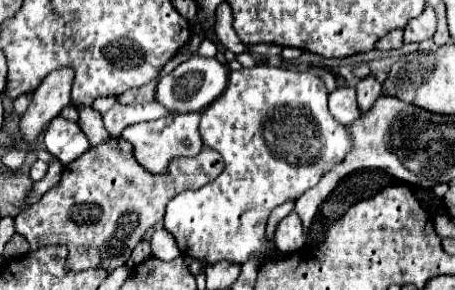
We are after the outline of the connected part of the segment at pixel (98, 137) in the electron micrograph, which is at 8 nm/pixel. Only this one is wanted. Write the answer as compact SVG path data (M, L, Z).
M78 105L76 109L78 109L78 113L80 113L78 125L80 125L80 129L86 133L86 137L90 139L90 143L92 143L94 147L100 145L102 141L106 141L106 139L110 137L108 131L104 129L102 115L100 115L96 109L92 109L92 107L88 107L88 105Z

